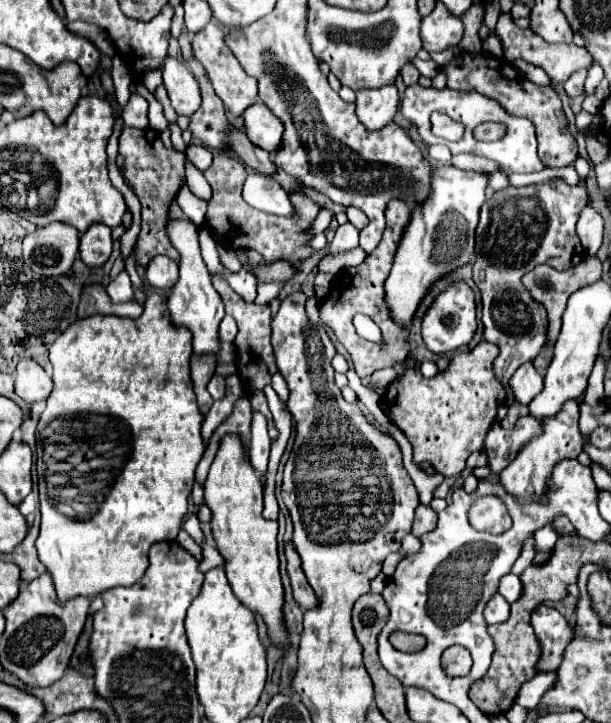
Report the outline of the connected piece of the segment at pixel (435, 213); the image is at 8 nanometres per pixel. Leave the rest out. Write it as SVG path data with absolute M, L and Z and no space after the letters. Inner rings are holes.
M453 165L437 167L433 171L433 197L429 197L421 209L413 211L409 227L405 229L401 245L397 249L391 275L385 281L391 317L405 329L411 327L411 317L417 311L429 285L441 275L455 271L457 267L471 261L475 227L479 221L479 209L485 199L487 183L487 173L463 171Z

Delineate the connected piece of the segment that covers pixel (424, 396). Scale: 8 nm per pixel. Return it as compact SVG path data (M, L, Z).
M481 341L471 351L457 351L449 367L433 379L425 379L419 371L405 371L387 387L381 409L411 443L415 463L429 461L437 473L453 477L465 469L467 457L483 447L485 435L505 399L505 389L491 371L495 357L497 345Z

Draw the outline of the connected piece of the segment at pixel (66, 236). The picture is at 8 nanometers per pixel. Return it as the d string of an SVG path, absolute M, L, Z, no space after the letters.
M49 223L23 239L23 261L41 277L63 275L79 249L79 233L71 225Z

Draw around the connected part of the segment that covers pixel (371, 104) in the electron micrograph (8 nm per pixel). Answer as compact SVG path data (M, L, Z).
M393 85L357 91L357 115L369 131L377 131L393 121L399 111L399 91Z

